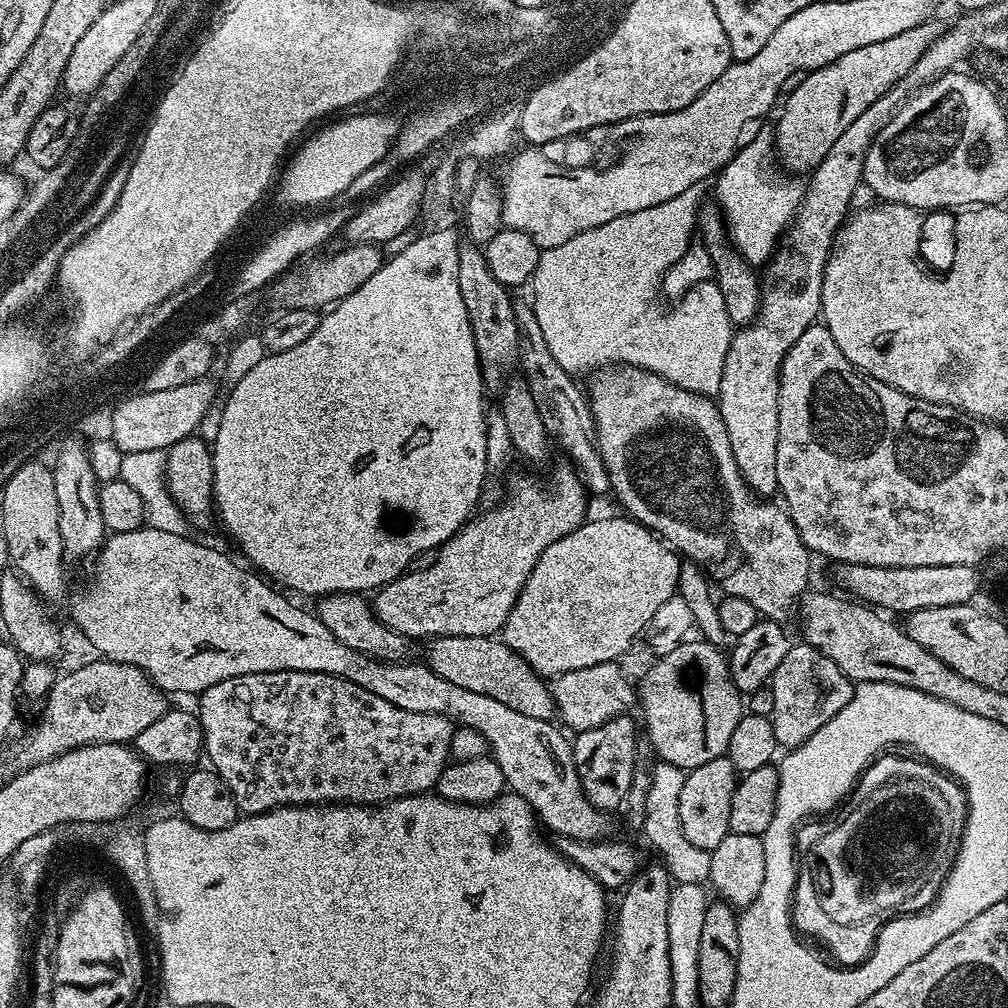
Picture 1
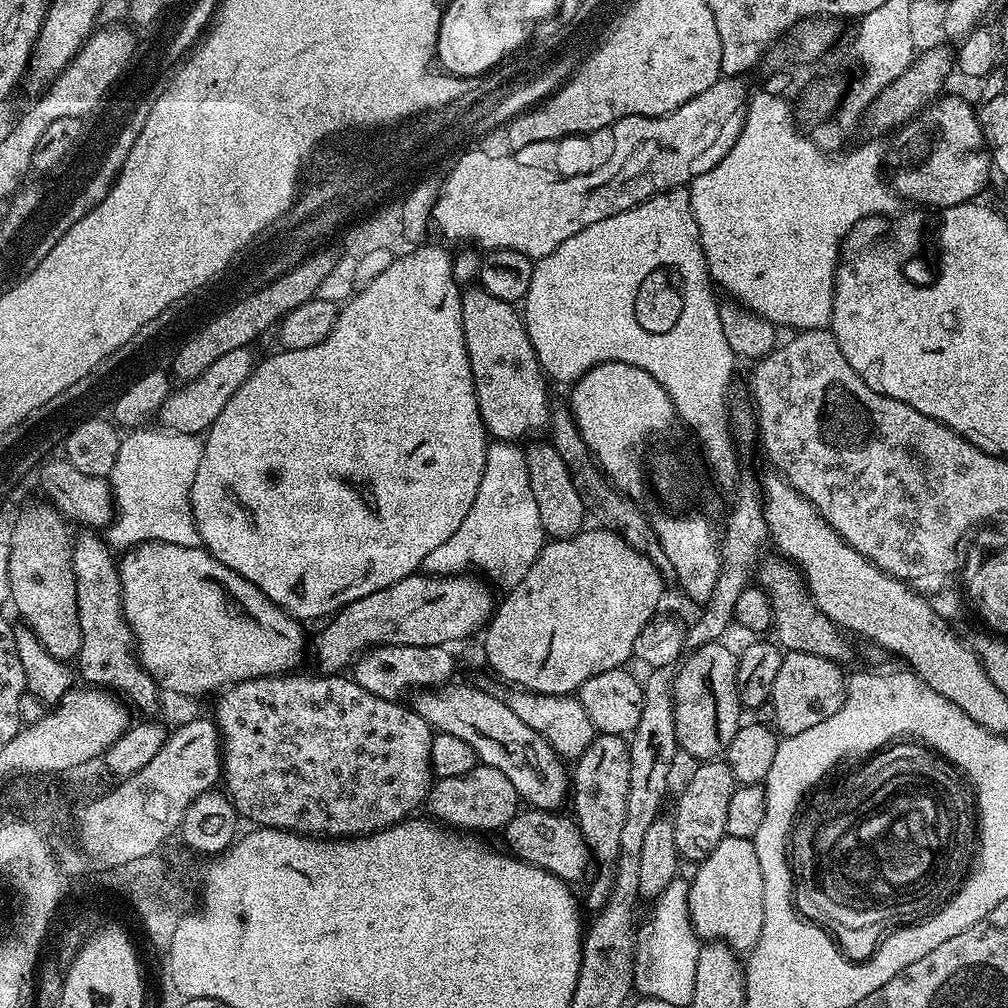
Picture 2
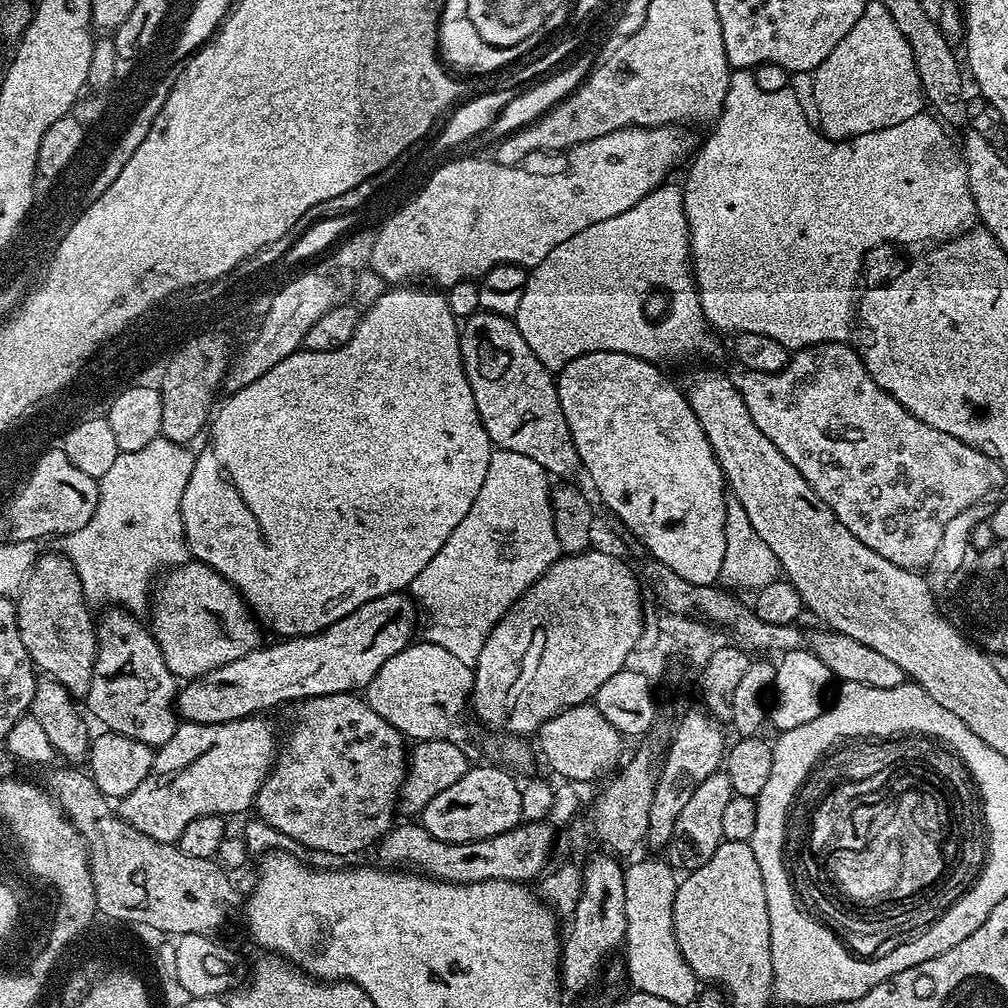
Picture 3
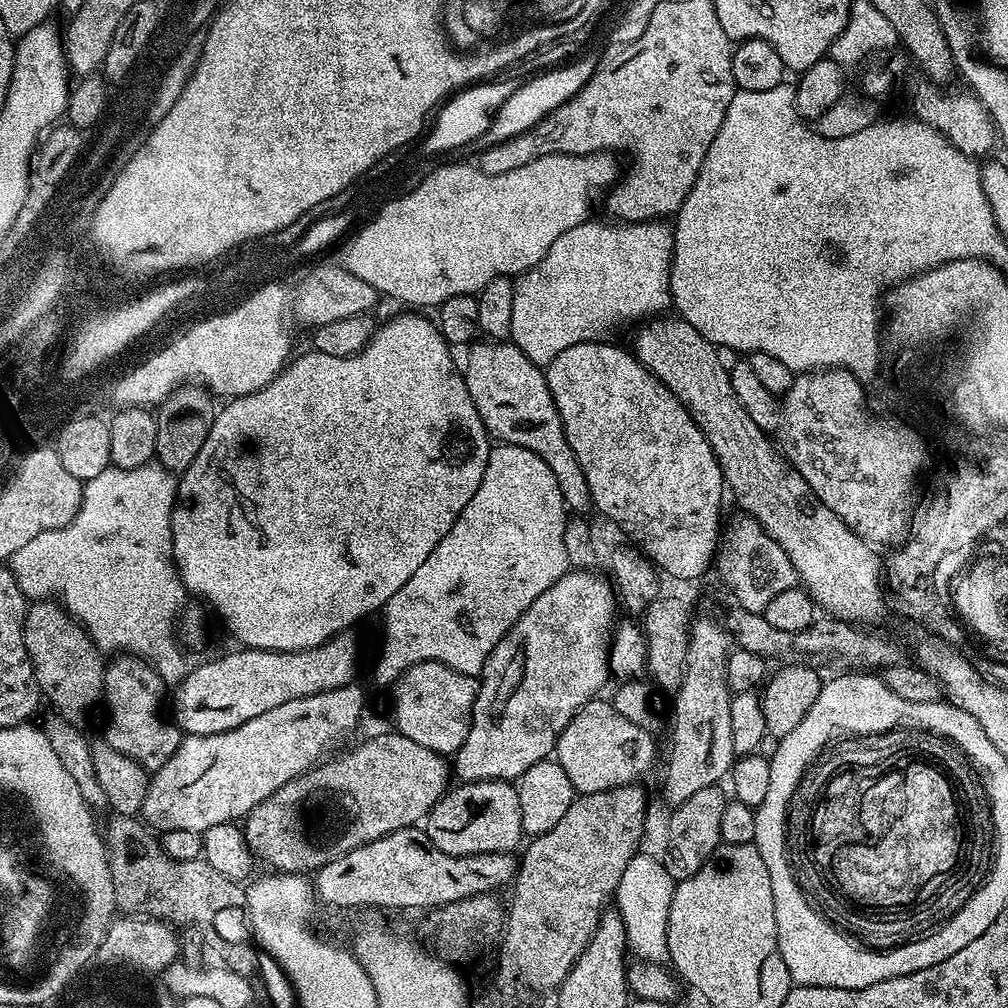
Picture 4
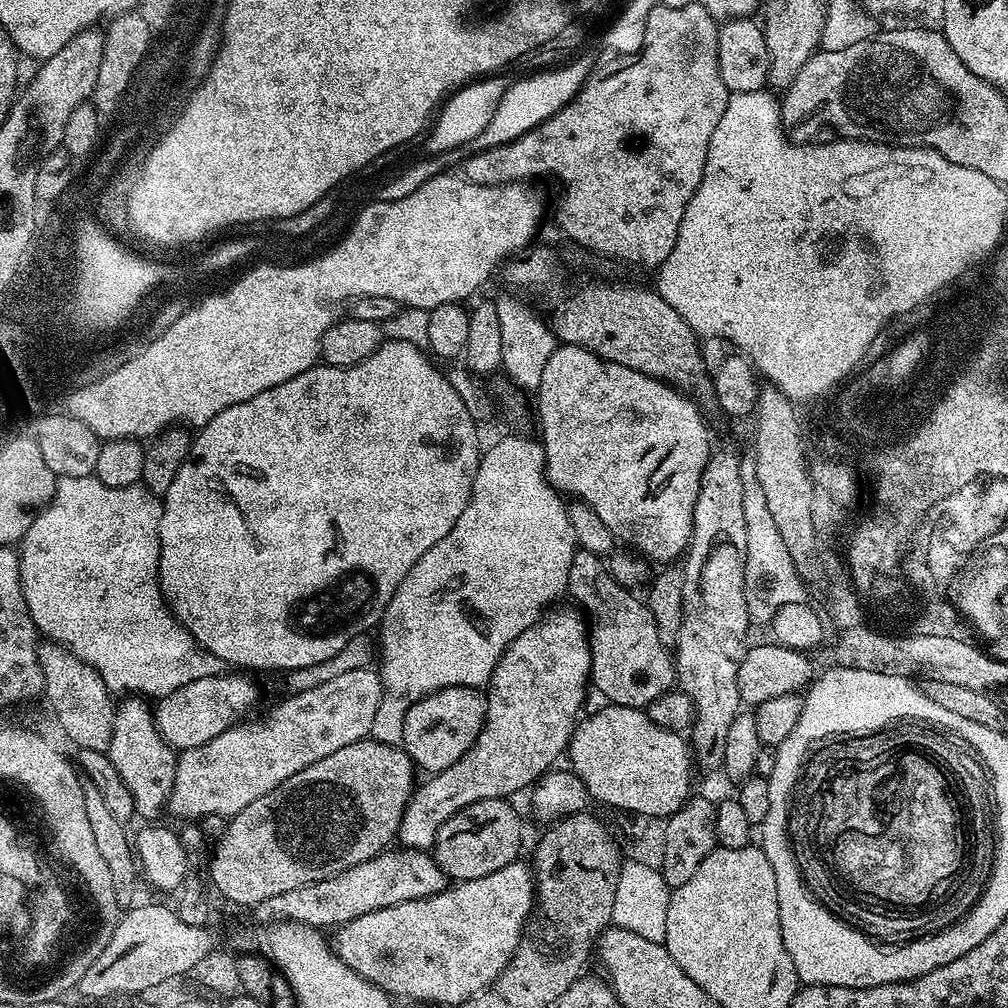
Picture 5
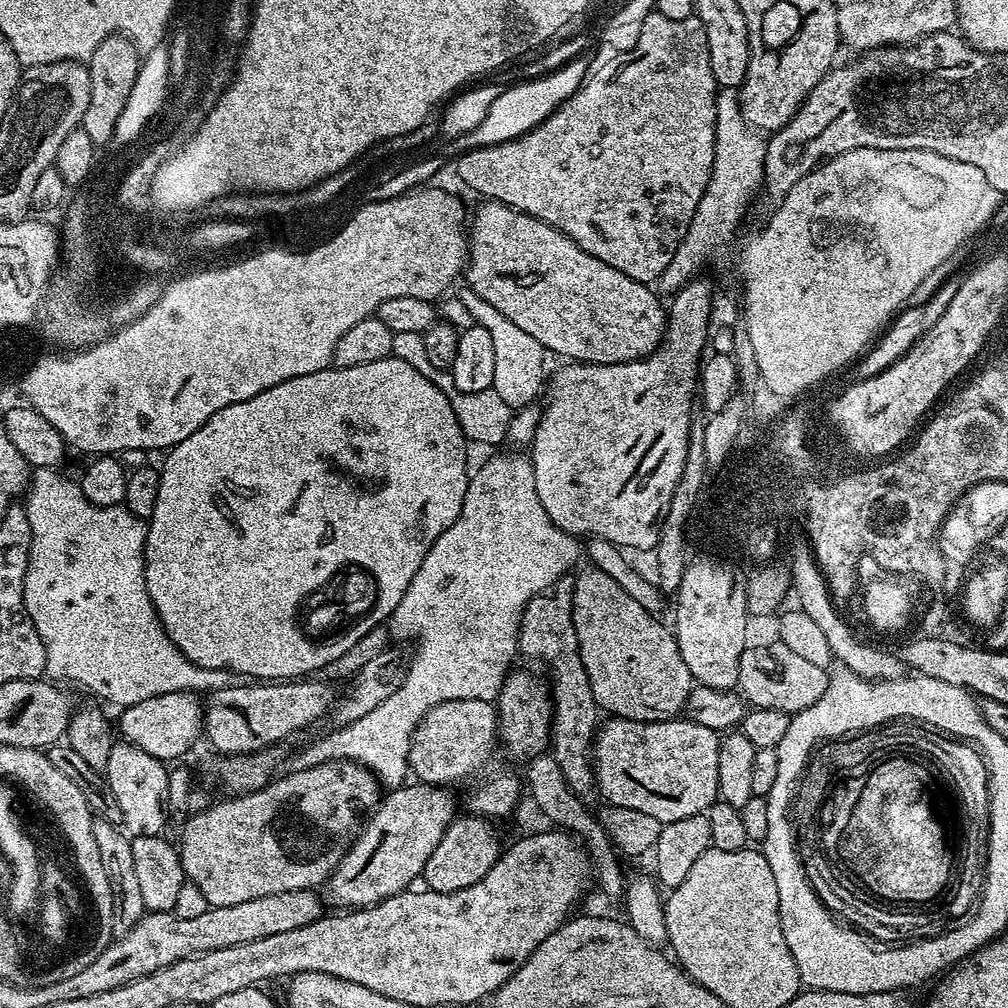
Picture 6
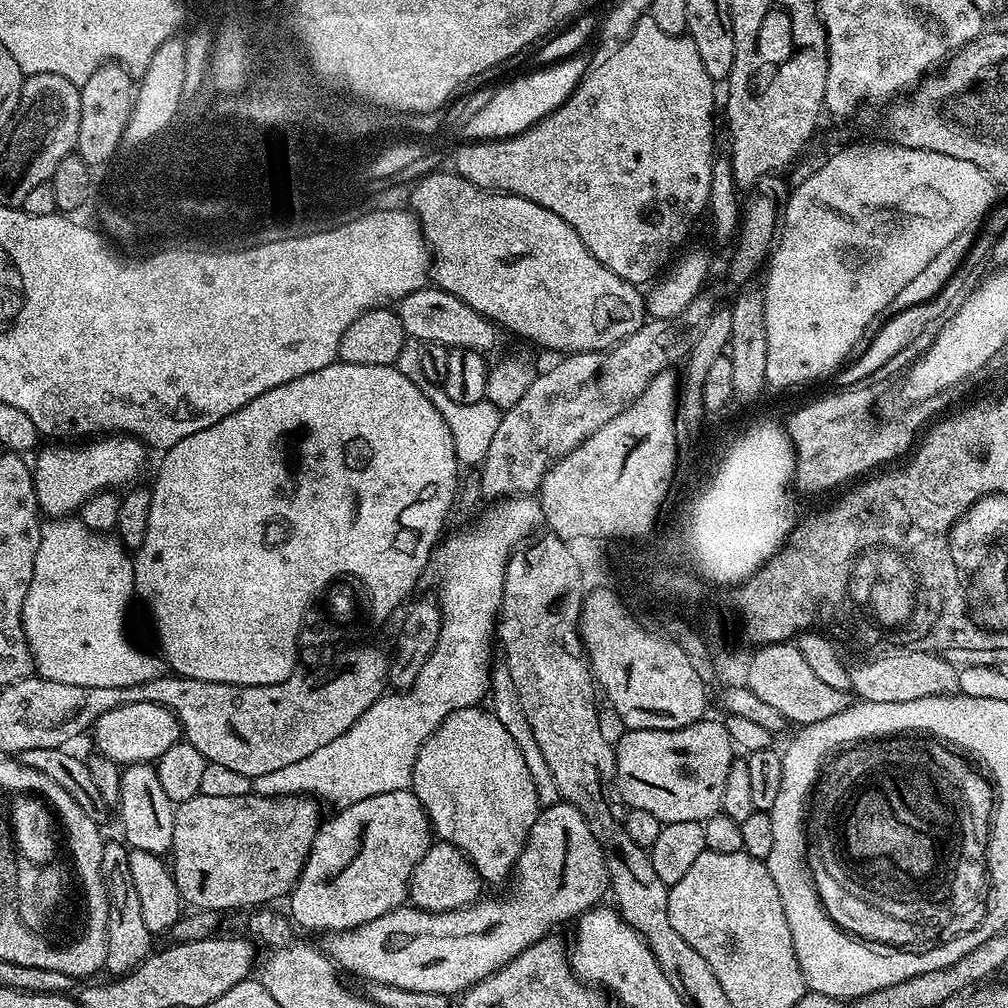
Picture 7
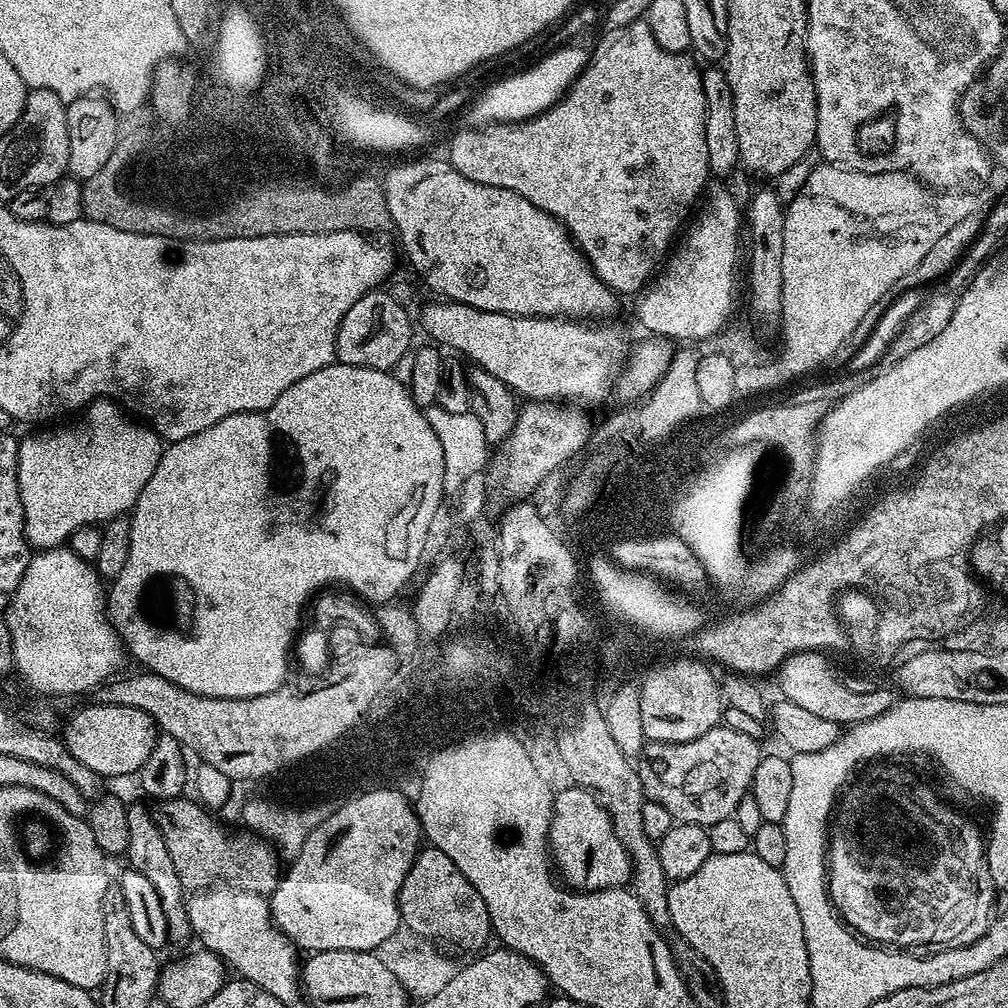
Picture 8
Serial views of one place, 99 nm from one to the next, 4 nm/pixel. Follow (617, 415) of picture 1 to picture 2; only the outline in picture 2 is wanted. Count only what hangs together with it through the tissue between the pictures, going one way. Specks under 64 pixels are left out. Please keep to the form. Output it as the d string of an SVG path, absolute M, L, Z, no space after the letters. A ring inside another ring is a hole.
M765 559L758 568L758 584L768 593L772 603L772 628L776 632L775 639L784 652L801 652L802 654L818 654L818 658L831 660L833 664L847 665L852 656L852 648L843 640L841 629L822 610L816 608L803 575L795 564L783 559Z

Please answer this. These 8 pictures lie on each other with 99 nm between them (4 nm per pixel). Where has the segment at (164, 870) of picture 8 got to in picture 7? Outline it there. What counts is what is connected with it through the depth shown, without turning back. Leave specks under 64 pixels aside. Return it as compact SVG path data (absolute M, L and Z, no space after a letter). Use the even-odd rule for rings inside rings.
M129 764L120 773L120 828L124 831L122 840L129 849L137 848L158 857L172 851L172 835L174 834L174 800L168 790L162 786L157 769L152 764Z

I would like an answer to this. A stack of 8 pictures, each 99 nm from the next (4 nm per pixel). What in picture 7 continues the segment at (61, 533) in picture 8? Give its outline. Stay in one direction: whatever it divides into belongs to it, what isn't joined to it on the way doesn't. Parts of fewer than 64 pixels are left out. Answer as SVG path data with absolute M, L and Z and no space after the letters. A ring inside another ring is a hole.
M108 434L103 438L89 439L87 442L61 444L64 444L61 448L41 447L35 453L36 464L34 460L31 465L36 505L48 518L71 517L99 492L135 485L139 481L136 479L139 478L140 471L144 468L144 459L150 455L149 449L141 440L123 434Z

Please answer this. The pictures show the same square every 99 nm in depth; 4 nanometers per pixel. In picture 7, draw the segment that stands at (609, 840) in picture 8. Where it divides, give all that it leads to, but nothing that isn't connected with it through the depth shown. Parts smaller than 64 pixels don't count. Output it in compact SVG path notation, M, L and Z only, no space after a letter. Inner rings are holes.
M557 802L554 805L545 807L541 811L540 817L534 822L534 826L530 830L528 840L524 844L524 848L520 851L520 857L516 863L515 869L510 877L510 883L507 885L508 893L500 896L497 900L487 900L481 898L475 904L468 904L465 908L458 910L450 910L449 912L424 912L415 906L401 906L395 908L392 912L387 912L382 918L376 918L374 922L368 922L358 928L351 928L345 932L334 932L323 937L323 951L329 960L336 965L337 969L353 972L356 976L368 980L372 984L385 984L386 986L398 986L398 990L416 990L422 994L438 994L449 998L455 997L454 994L463 994L468 989L475 986L478 982L482 982L490 974L494 974L502 966L506 966L514 958L518 958L518 954L522 954L522 950L526 950L531 944L536 944L539 940L545 939L549 935L548 932L555 924L564 924L575 921L577 918L589 912L591 908L597 907L601 903L603 896L607 897L610 892L608 883L608 867L606 866L606 858L602 846L598 842L598 838L594 838L594 834L590 834L590 826L586 822L586 818L582 818L582 814L573 804L567 802Z

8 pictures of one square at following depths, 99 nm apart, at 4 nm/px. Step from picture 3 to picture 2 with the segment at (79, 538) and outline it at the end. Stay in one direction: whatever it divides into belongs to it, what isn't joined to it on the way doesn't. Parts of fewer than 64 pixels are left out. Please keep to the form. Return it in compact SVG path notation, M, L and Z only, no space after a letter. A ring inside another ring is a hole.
M148 427L129 431L118 446L118 458L114 458L110 477L114 519L106 528L107 543L116 550L128 550L151 540L187 548L201 547L192 513L192 483L202 458L203 439L195 435L193 440L188 440L191 432L169 435L159 427Z

